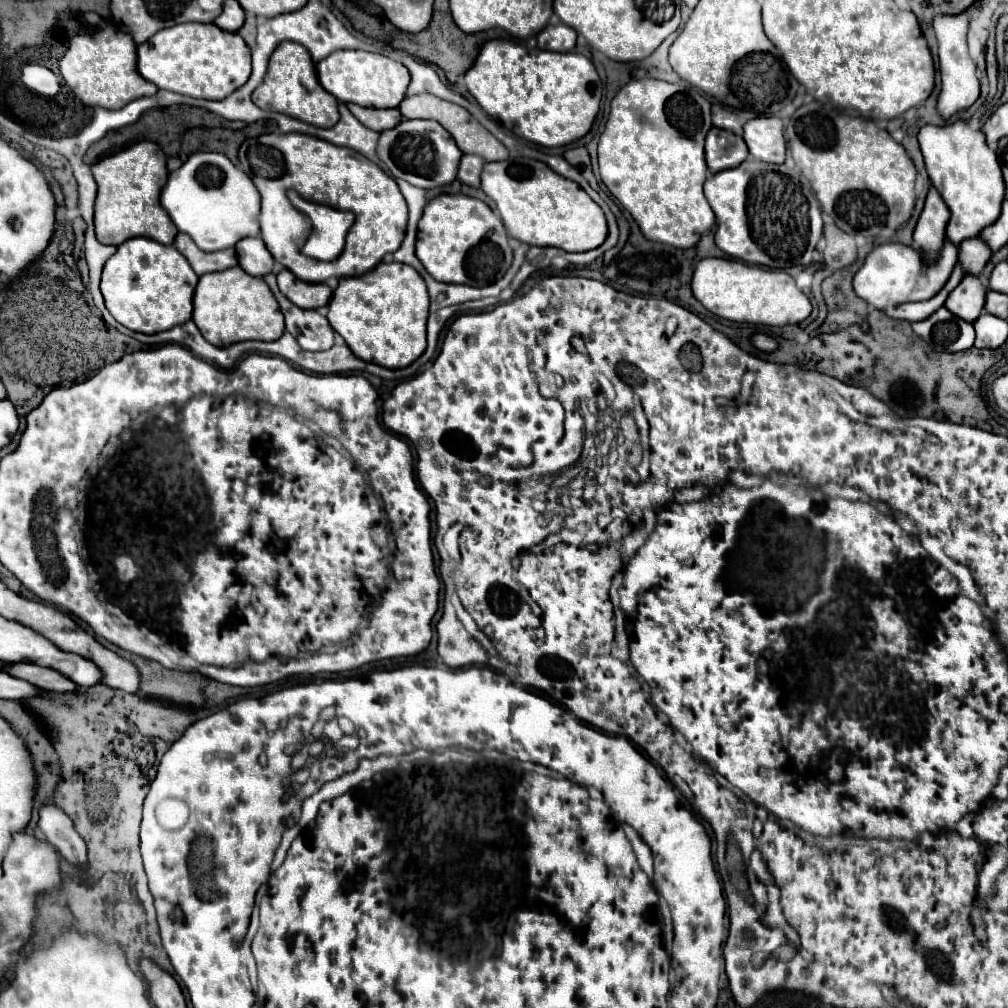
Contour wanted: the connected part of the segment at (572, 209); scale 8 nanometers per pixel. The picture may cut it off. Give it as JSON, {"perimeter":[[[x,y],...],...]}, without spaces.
{"perimeter":[[[536,159],[486,163],[482,171],[482,189],[496,203],[496,209],[504,221],[508,235],[522,243],[536,245],[536,247],[558,247],[564,251],[590,251],[600,247],[608,235],[606,217],[600,205],[594,203],[578,183],[564,179],[562,175],[554,173],[552,169],[548,169],[544,163]]]}

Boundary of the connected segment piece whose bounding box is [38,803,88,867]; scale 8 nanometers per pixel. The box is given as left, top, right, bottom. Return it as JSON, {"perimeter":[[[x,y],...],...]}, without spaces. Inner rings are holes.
{"perimeter":[[[44,805],[40,809],[40,821],[38,829],[44,833],[46,841],[56,847],[56,851],[72,865],[88,867],[88,855],[86,855],[86,843],[76,833],[72,821],[64,811],[60,811],[56,805]]]}

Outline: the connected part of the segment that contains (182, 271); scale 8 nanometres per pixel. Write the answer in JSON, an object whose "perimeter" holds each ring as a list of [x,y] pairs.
{"perimeter":[[[134,237],[118,245],[118,251],[106,261],[100,289],[108,311],[118,323],[138,333],[160,333],[192,319],[192,295],[196,283],[198,283],[198,275],[194,273],[190,263],[186,263],[186,257],[182,257],[176,247],[160,245],[158,241],[148,237]]]}

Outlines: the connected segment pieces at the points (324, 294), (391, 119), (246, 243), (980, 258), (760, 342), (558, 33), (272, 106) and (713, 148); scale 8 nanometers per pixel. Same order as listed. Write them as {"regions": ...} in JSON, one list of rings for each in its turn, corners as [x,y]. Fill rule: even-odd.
{"regions":[[[[282,269],[278,273],[278,287],[280,291],[298,307],[302,309],[318,309],[330,301],[330,287],[326,283],[306,283],[294,277],[294,273]]],[[[350,103],[348,109],[362,125],[366,125],[378,133],[388,131],[390,127],[396,127],[402,121],[402,115],[398,109],[366,109],[366,107],[360,107],[354,103]]],[[[246,237],[236,243],[236,255],[240,267],[254,277],[264,277],[274,267],[274,257],[270,255],[260,237]]],[[[978,237],[966,239],[958,247],[958,265],[962,267],[964,275],[980,275],[990,255],[992,251]]],[[[756,333],[752,335],[752,345],[760,351],[774,351],[776,349],[776,341],[770,337],[770,335],[764,335],[764,333]]],[[[564,23],[548,25],[538,33],[538,47],[548,51],[572,51],[576,45],[576,31]]],[[[284,41],[274,49],[270,57],[268,73],[262,85],[256,87],[256,91],[252,93],[252,101],[260,109],[278,111],[316,127],[334,127],[334,123],[338,123],[340,119],[338,101],[334,99],[334,95],[324,91],[324,87],[318,83],[316,67],[310,59],[310,53],[306,51],[306,47],[294,41]]],[[[712,127],[706,135],[706,163],[712,173],[726,171],[730,167],[738,167],[738,163],[746,161],[748,147],[742,137],[732,131]]]]}

